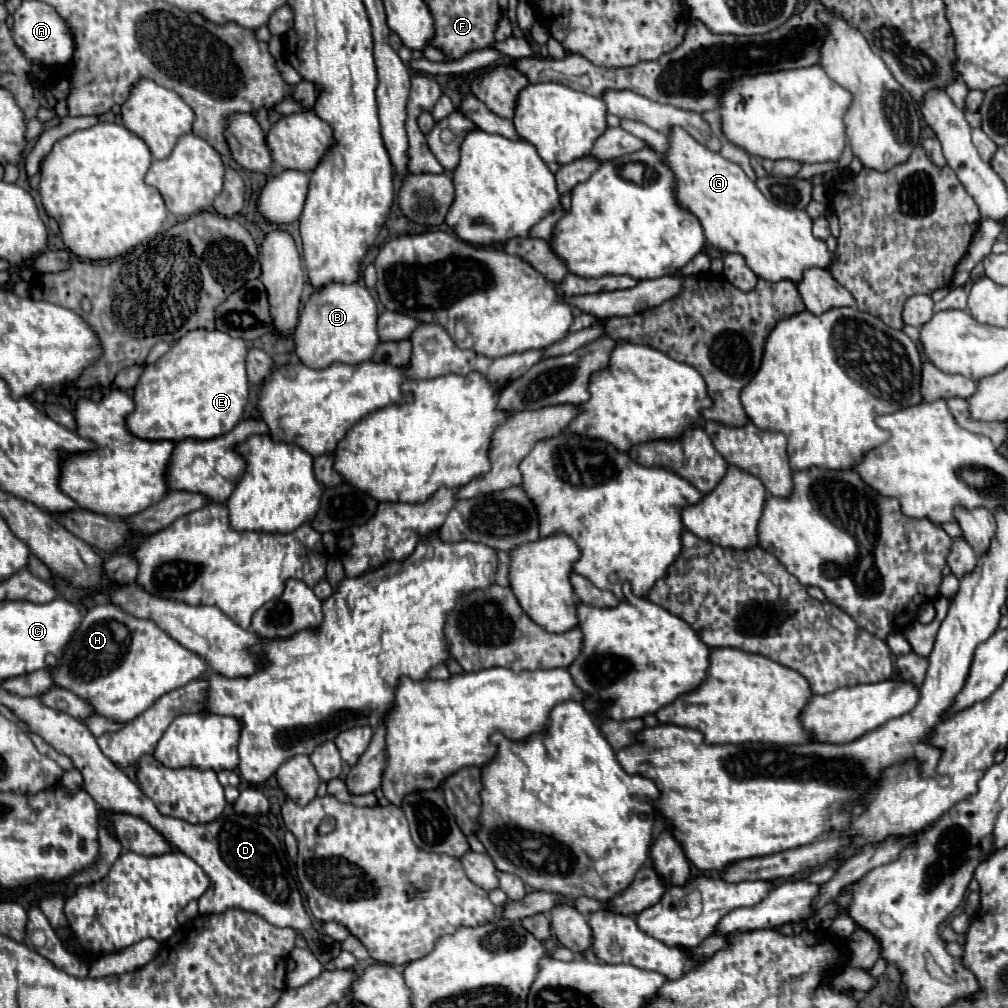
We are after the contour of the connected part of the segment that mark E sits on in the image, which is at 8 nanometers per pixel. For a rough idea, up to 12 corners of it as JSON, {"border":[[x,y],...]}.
{"border":[[187,332],[145,368],[129,430],[209,440],[241,420],[247,342]]}

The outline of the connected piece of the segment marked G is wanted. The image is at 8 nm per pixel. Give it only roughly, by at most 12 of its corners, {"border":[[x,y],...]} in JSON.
{"border":[[683,128],[669,136],[677,198],[711,246],[763,280],[801,282],[833,252],[805,210]]}

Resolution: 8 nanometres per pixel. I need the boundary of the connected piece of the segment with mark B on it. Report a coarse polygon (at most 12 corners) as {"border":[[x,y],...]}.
{"border":[[361,284],[311,294],[295,328],[309,368],[371,360],[377,302]]}

